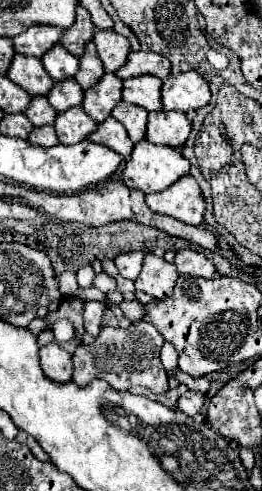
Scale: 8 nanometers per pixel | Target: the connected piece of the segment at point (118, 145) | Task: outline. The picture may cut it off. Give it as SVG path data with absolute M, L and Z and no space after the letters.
M107 117L103 123L99 123L97 129L87 139L93 141L93 143L101 143L101 145L121 153L125 159L133 151L133 141L129 139L125 127L117 119L113 119L113 117Z

